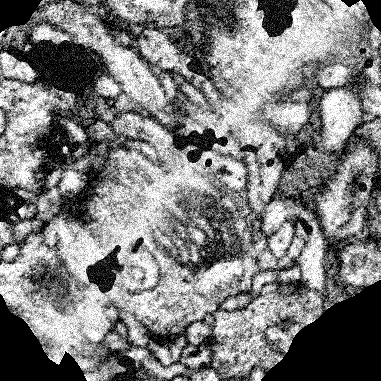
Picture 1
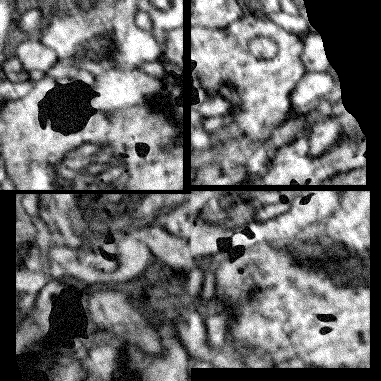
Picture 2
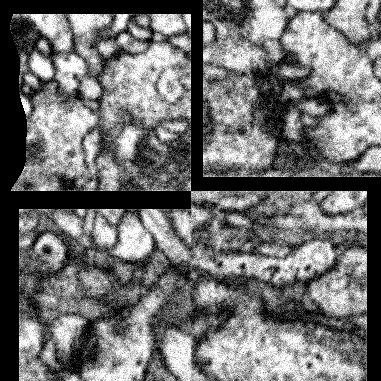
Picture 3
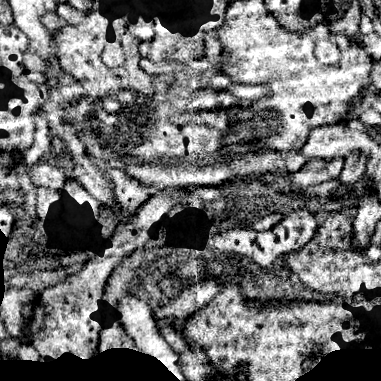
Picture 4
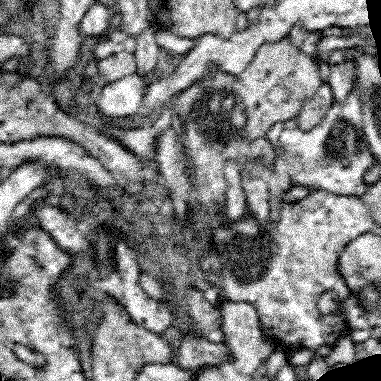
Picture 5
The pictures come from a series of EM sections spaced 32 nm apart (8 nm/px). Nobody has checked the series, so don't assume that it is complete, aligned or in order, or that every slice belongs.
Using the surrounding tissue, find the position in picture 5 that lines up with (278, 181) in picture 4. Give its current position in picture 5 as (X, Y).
(191, 283)

